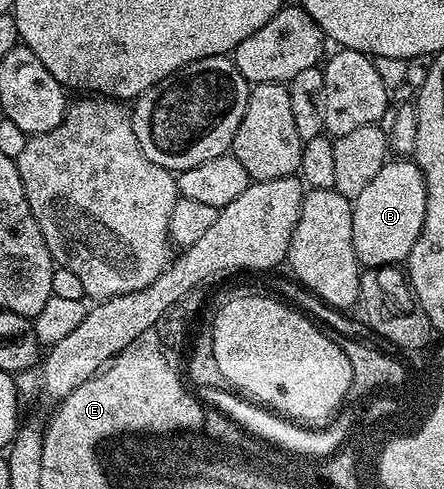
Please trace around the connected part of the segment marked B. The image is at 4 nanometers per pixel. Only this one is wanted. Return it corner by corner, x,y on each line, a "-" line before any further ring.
407,157
392,158
369,181
368,187
353,201
353,249
357,253
360,264
364,268
390,267
402,264
409,257
413,245
423,228
425,221
425,205
427,204
427,189
423,186
423,174
419,167

